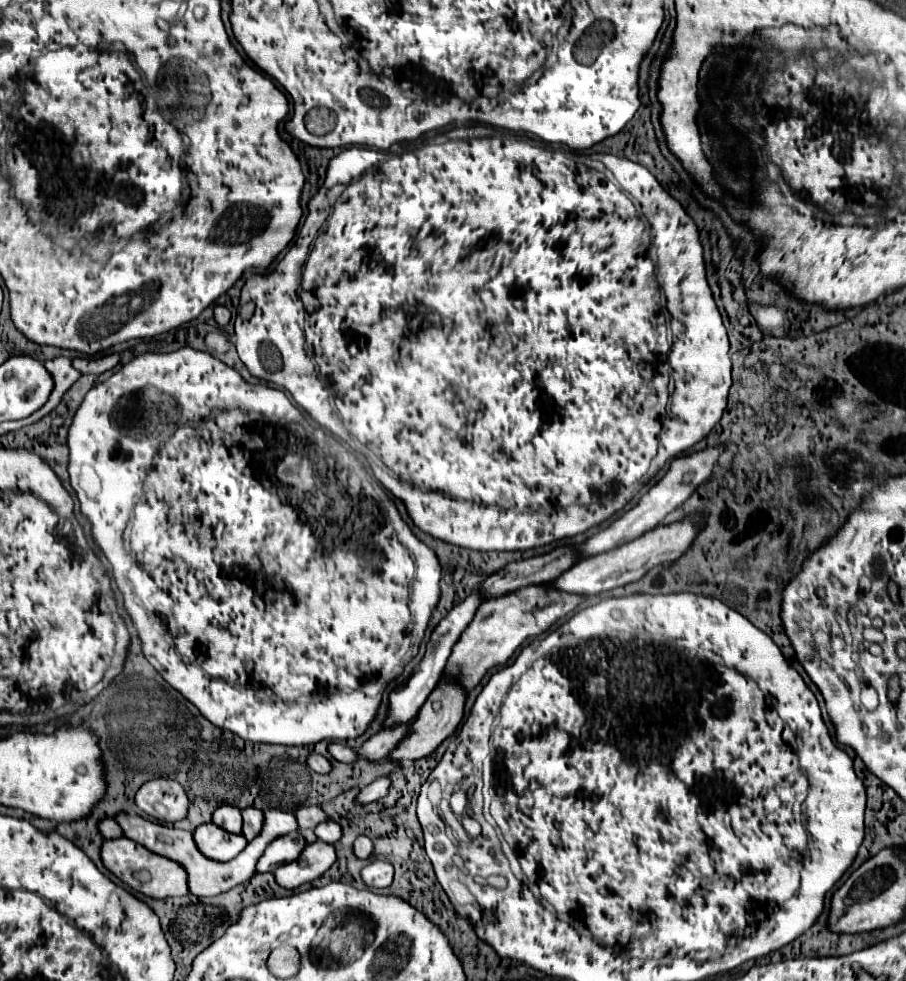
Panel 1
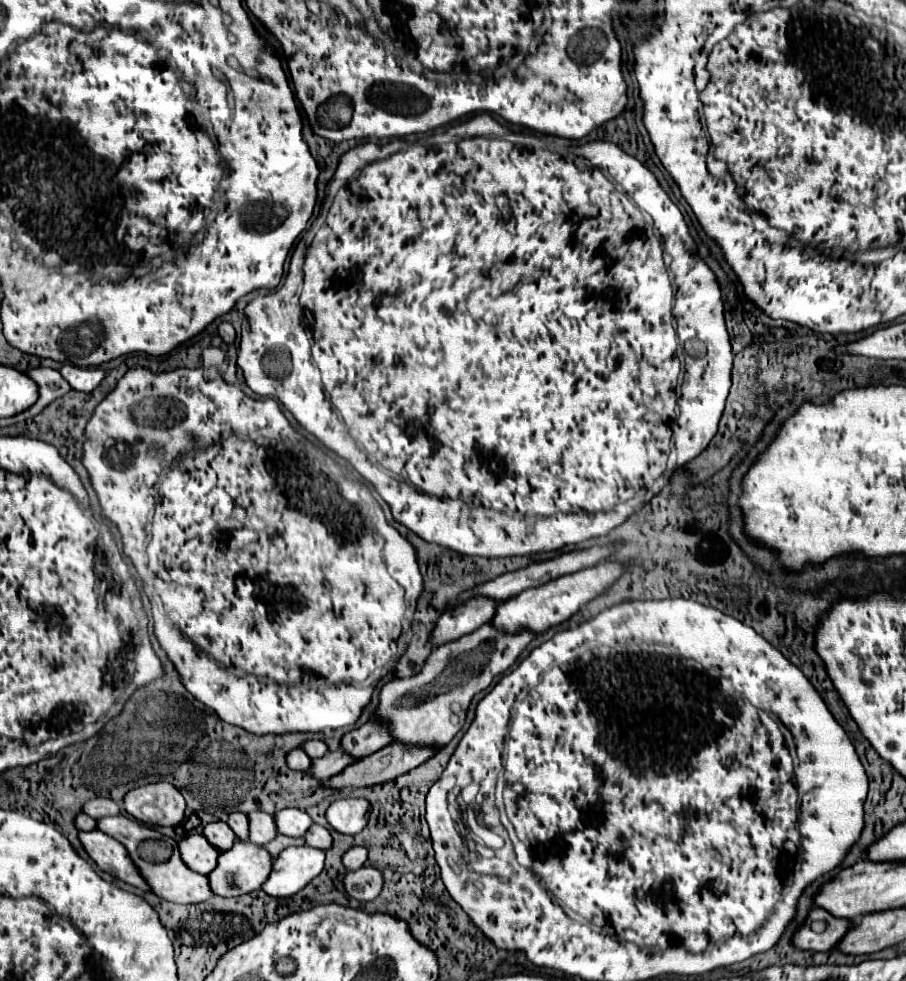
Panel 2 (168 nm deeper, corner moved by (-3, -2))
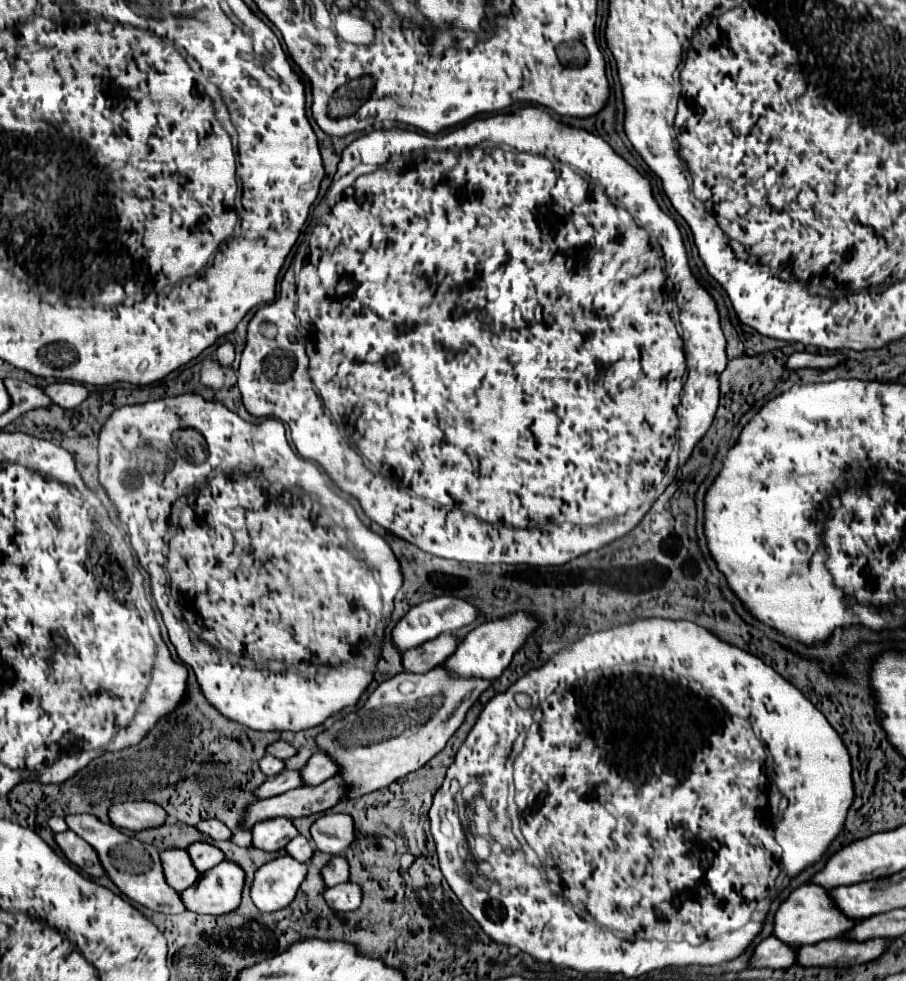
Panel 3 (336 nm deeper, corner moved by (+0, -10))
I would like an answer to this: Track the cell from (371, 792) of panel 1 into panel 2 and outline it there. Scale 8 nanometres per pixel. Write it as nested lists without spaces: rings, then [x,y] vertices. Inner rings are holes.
[[[340,799],[326,809],[328,825],[332,827],[332,831],[342,835],[360,833],[368,823],[368,815],[370,805],[366,803],[366,799]]]

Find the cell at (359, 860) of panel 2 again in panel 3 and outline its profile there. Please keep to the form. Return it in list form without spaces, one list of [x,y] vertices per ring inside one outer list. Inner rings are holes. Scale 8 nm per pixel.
[[[331,857],[329,865],[323,869],[323,879],[327,887],[349,881],[349,863],[345,857]]]

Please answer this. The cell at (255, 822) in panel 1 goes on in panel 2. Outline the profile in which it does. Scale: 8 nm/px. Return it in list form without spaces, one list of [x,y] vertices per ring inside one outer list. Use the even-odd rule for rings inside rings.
[[[230,813],[226,823],[240,841],[248,839],[248,817],[244,813]]]

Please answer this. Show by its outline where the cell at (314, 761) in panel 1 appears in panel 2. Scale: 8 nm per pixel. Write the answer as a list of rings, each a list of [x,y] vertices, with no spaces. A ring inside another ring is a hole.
[[[292,749],[286,753],[286,765],[296,771],[304,771],[310,767],[310,757],[302,749]]]

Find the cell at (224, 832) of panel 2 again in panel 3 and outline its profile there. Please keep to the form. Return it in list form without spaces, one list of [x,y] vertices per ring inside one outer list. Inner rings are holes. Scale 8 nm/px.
[[[195,841],[187,847],[195,867],[199,873],[205,873],[209,869],[213,869],[215,865],[219,865],[223,859],[225,859],[225,853],[221,849],[217,849],[215,845],[209,845],[209,843],[203,843],[203,841]]]

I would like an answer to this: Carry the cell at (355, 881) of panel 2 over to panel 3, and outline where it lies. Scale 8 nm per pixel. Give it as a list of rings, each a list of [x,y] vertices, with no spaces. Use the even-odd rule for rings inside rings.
[[[341,883],[325,891],[325,901],[337,911],[355,911],[363,903],[363,891],[357,883]]]

